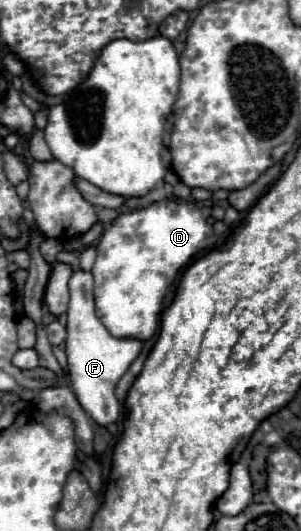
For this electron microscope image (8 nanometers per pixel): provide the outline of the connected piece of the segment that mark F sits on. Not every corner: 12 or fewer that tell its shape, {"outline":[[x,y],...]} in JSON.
{"outline":[[93,275],[69,279],[71,389],[99,423],[119,417],[115,385],[141,341],[95,315]]}

